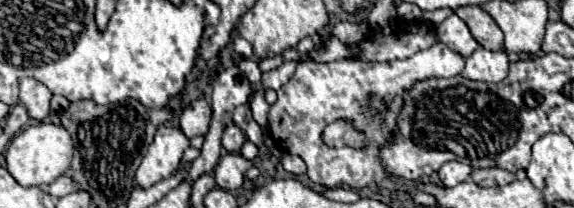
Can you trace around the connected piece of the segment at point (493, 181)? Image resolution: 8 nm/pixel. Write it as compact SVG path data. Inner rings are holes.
M488 167L488 169L474 169L472 179L480 187L496 187L496 185L502 187L502 185L512 183L516 179L516 175L502 167Z

